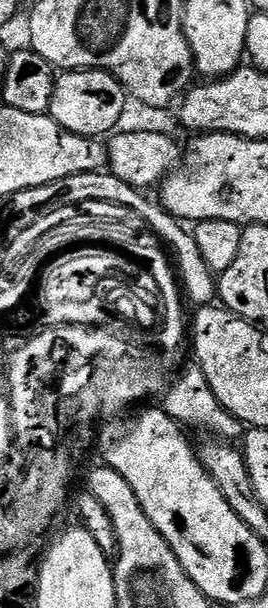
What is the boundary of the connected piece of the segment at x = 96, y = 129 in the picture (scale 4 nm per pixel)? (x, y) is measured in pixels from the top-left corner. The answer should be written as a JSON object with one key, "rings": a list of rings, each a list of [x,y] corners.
{"rings":[[[102,68],[67,70],[55,77],[49,115],[65,130],[78,136],[103,138],[120,127],[119,119],[129,105],[127,89],[115,76]]]}

